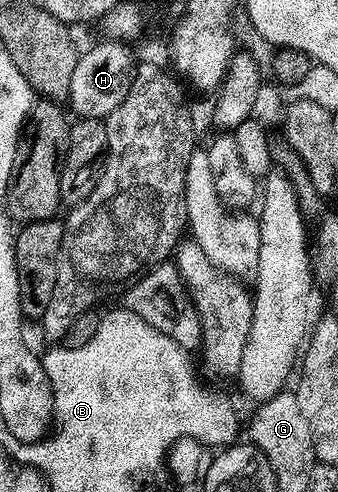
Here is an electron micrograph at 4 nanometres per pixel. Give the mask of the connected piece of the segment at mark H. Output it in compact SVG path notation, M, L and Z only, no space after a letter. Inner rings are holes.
M106 38L102 44L96 44L89 52L79 53L74 74L68 79L67 103L85 120L104 120L126 98L132 85L134 59L127 43L115 38Z

